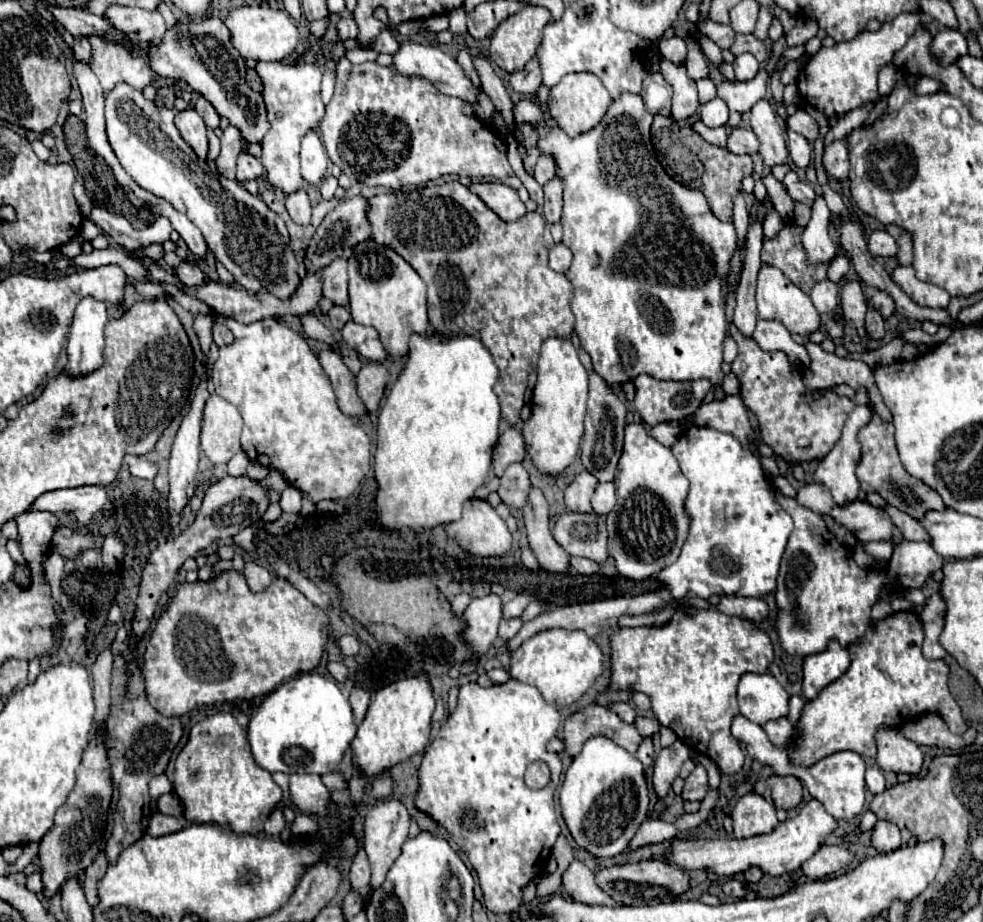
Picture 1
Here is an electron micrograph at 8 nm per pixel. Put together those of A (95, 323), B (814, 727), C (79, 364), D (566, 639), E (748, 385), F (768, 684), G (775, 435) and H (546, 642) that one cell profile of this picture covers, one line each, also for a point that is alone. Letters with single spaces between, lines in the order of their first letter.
A C
B
D H
E G
F

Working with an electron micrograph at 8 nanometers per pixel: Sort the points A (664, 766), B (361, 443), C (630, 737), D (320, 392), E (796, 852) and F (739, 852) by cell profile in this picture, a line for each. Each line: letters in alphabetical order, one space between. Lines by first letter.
A
B D
C
E F

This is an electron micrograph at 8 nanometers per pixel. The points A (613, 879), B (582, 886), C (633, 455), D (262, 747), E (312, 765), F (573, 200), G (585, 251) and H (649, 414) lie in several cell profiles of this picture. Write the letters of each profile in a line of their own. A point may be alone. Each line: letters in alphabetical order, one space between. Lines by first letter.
A
B
C
D E
F G
H

